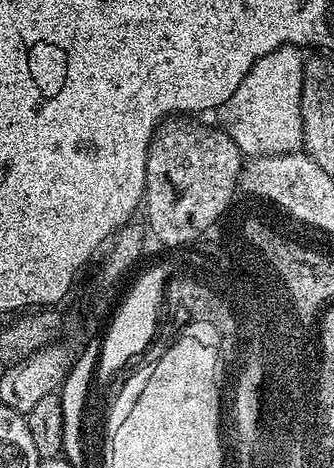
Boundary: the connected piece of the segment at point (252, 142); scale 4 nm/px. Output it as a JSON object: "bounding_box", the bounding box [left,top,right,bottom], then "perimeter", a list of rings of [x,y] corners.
{"bounding_box":[224,45,306,157],"perimeter":[[[283,45],[254,63],[238,90],[224,107],[228,112],[228,132],[235,139],[241,154],[248,157],[295,152],[303,144],[302,88],[306,82],[303,50],[296,45]]]}

